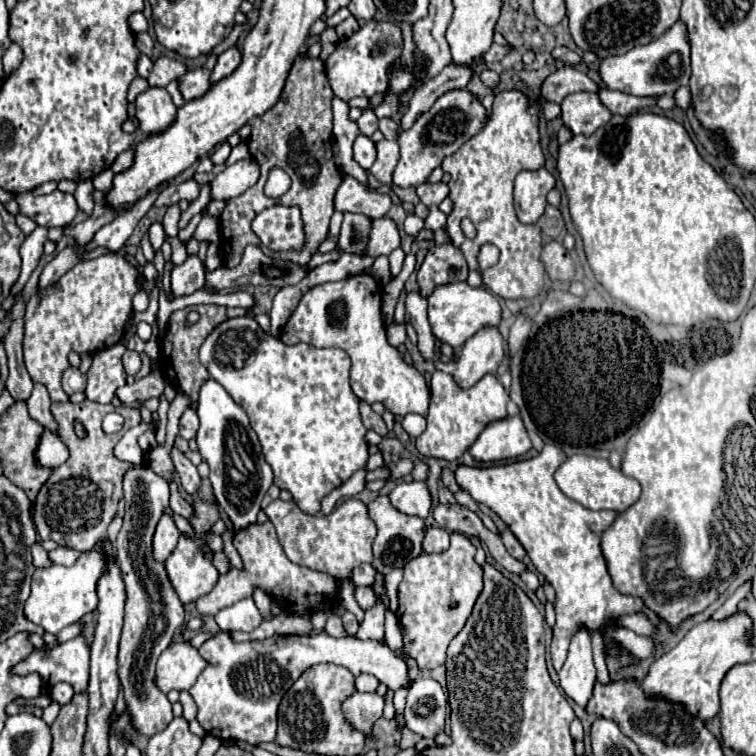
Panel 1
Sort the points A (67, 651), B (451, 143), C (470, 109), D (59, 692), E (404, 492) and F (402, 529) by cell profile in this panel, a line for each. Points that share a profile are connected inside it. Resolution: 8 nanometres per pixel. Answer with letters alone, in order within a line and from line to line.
A
B C
D
E
F

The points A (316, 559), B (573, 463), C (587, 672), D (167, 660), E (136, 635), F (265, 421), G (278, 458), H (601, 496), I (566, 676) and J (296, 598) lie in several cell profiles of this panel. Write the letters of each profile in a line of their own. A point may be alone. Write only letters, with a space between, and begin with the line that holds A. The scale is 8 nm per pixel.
A
B H
C I
D
E
F G
J

